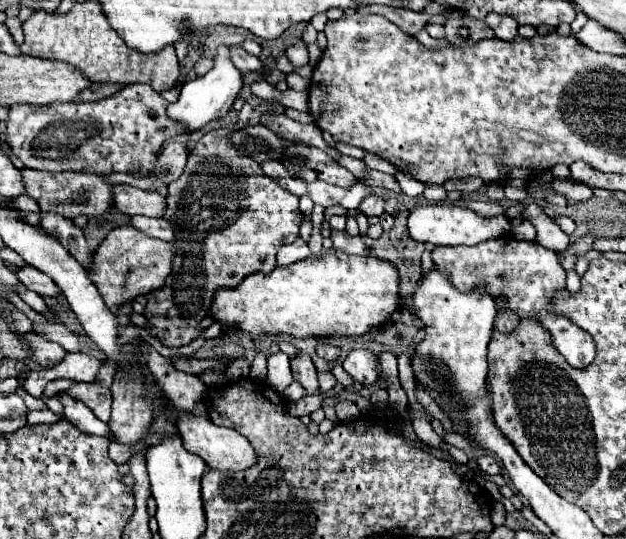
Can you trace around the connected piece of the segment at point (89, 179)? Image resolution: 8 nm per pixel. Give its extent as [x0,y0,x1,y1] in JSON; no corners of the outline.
[21,168,113,218]

